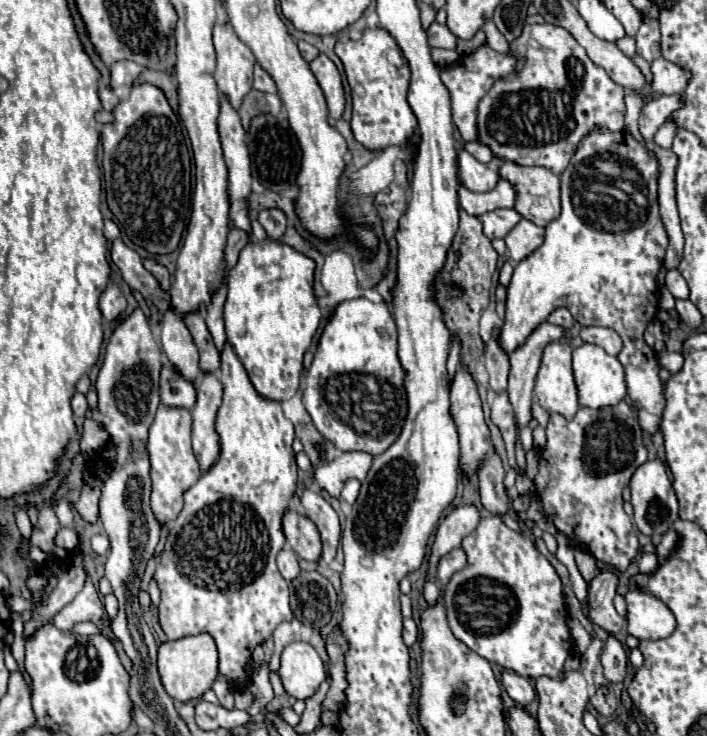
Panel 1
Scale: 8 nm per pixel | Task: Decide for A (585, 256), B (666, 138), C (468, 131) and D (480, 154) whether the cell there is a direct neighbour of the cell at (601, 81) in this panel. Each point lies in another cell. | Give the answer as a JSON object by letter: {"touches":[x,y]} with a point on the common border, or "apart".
{"A":{"touches":[582,139]},"B":"apart","C":{"touches":[489,89]},"D":{"touches":[487,147]}}

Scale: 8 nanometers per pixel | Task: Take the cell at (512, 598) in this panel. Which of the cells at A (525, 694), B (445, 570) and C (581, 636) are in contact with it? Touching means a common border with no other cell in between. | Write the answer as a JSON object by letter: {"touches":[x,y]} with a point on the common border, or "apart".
{"A":{"touches":[519,674]},"B":{"touches":[461,568]},"C":{"touches":[569,632]}}

